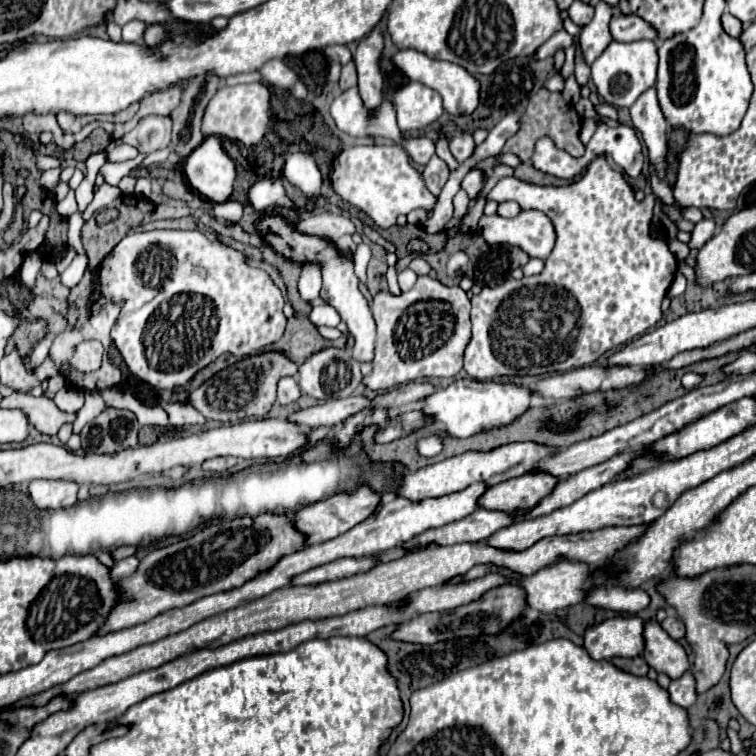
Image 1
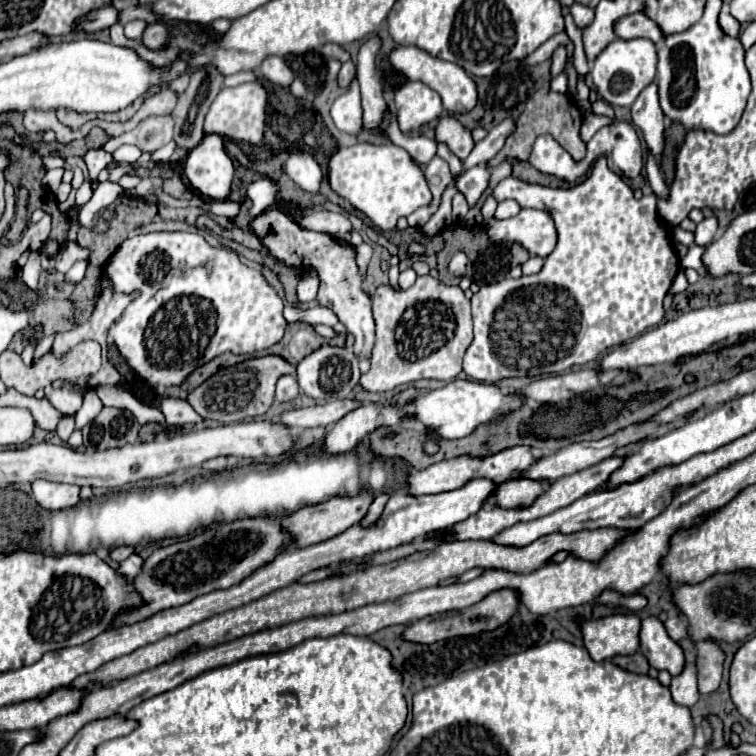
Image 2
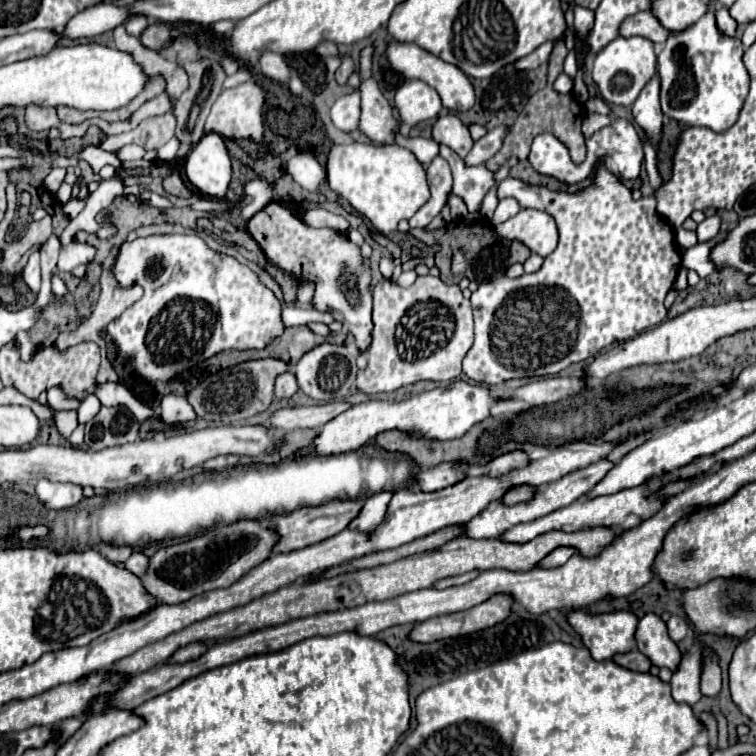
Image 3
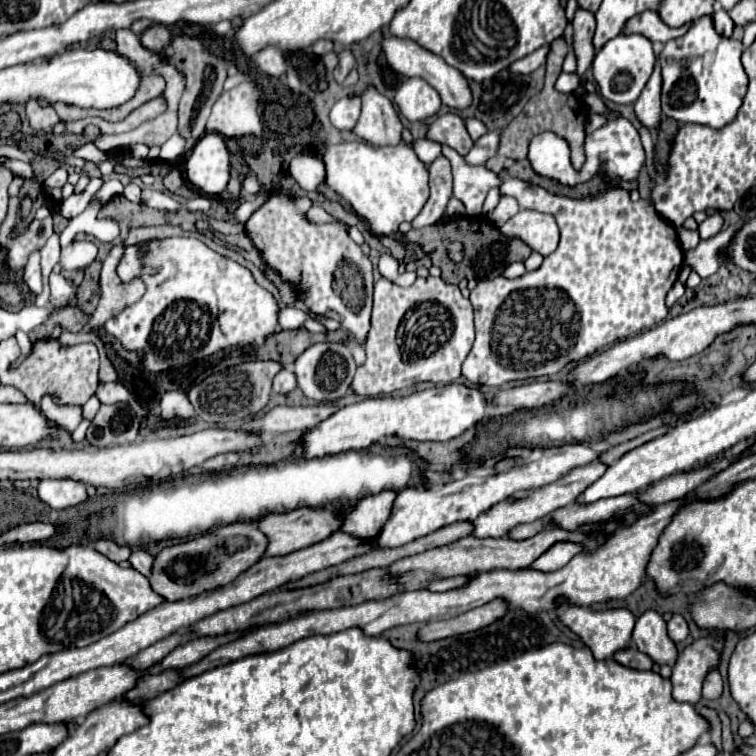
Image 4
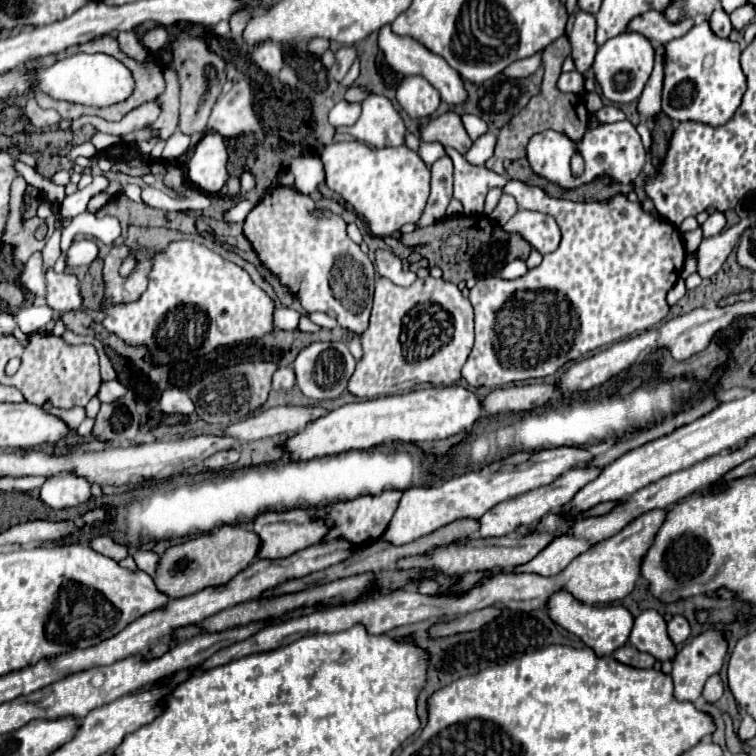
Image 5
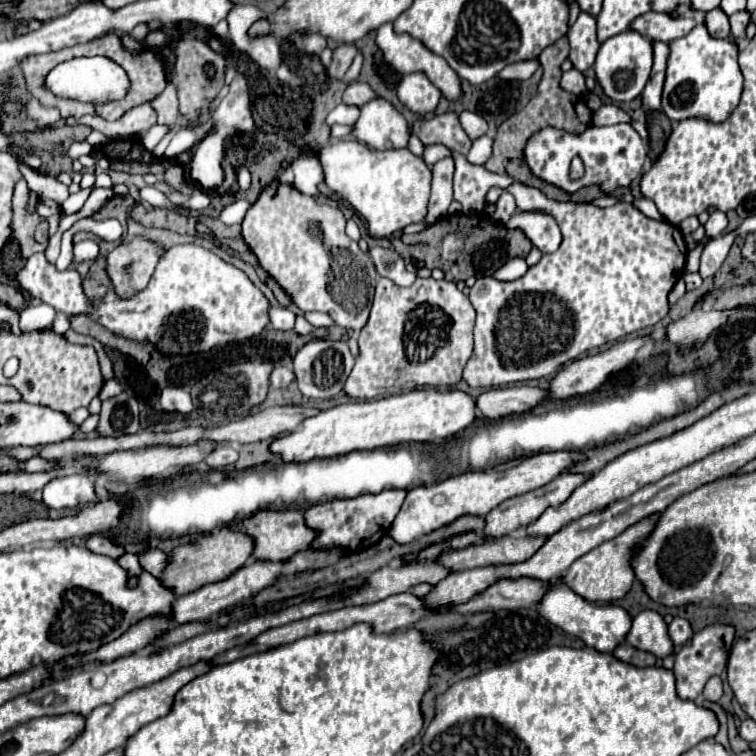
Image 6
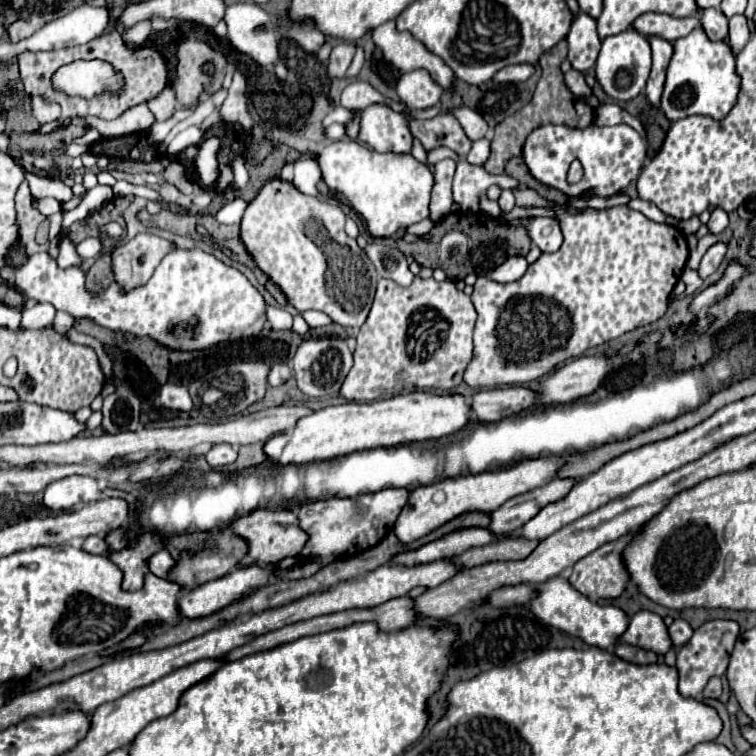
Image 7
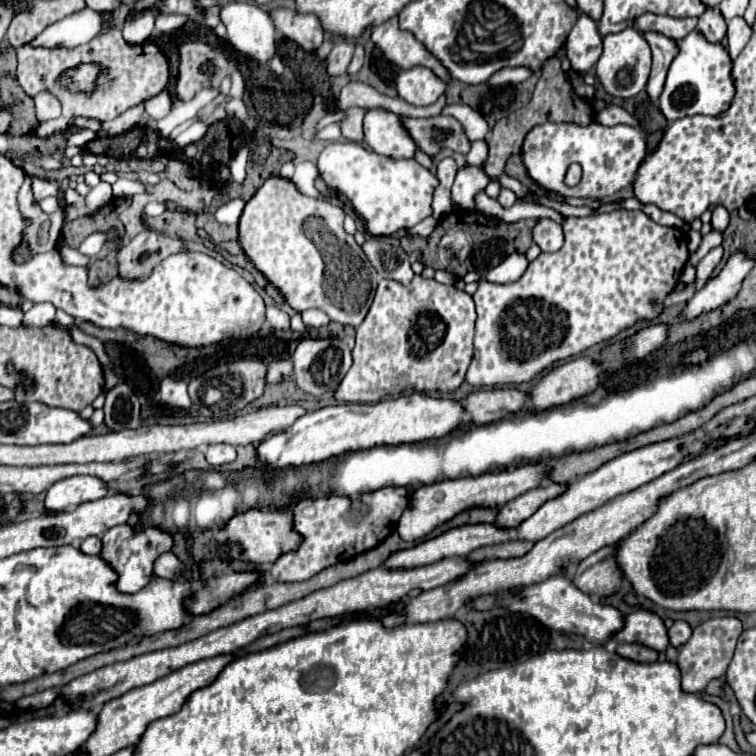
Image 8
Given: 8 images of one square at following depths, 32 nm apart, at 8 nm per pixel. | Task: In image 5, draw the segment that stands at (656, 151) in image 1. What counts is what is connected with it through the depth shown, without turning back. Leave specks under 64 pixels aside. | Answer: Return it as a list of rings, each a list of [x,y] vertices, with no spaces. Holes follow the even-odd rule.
[[[658,46],[654,70],[652,70],[650,80],[638,102],[638,112],[644,114],[644,118],[648,122],[652,122],[652,118],[660,112],[660,94],[662,94],[662,80],[664,80],[664,54],[666,54],[666,48]]]

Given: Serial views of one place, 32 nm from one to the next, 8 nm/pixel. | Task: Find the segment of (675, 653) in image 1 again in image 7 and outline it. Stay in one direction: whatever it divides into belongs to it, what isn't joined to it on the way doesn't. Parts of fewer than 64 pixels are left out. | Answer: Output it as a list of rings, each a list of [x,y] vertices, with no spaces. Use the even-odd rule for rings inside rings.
[[[640,610],[634,616],[630,616],[626,632],[618,638],[618,642],[636,644],[640,648],[648,648],[656,654],[666,654],[672,646],[668,630],[664,626],[664,620],[648,610]]]

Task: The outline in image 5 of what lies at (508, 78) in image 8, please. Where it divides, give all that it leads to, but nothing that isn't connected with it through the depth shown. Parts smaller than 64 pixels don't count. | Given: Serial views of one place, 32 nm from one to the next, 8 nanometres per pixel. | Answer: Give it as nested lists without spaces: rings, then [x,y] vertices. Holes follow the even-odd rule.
[[[540,54],[536,56],[530,56],[530,58],[524,58],[524,60],[518,60],[518,62],[512,62],[508,68],[502,70],[502,74],[506,78],[528,78],[536,72],[536,68],[540,66]]]

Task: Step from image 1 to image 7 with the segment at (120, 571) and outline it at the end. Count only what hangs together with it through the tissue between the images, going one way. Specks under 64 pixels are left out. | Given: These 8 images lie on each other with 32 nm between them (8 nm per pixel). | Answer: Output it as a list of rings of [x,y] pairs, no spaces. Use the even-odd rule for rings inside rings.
[[[166,550],[164,552],[156,552],[156,556],[152,556],[152,560],[150,560],[152,574],[156,574],[160,578],[168,578],[170,572],[174,570],[174,566],[176,566],[176,558],[172,554],[168,554]]]

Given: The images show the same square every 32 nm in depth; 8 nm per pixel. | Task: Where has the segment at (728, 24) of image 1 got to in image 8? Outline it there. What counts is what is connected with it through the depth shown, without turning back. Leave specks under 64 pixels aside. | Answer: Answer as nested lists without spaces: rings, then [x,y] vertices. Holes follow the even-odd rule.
[[[718,10],[704,12],[704,16],[698,18],[696,28],[708,42],[720,42],[726,36],[726,20],[720,16]]]

